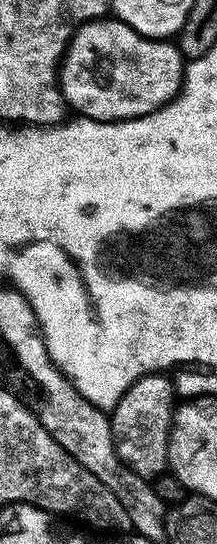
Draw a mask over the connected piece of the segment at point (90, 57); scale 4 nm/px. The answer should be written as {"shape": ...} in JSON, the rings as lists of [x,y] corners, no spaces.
{"shape":[[[116,18],[87,22],[77,29],[62,61],[61,85],[66,103],[82,117],[90,120],[138,120],[140,116],[159,110],[177,97],[185,83],[186,57],[180,47],[168,39],[151,40],[140,36],[134,28]]]}

